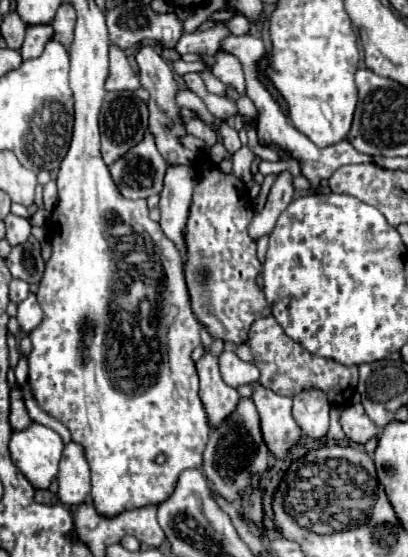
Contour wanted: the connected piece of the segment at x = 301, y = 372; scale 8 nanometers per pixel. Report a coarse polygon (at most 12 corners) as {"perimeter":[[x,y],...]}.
{"perimeter":[[276,319],[252,323],[260,385],[348,405],[358,367],[308,353]]}

